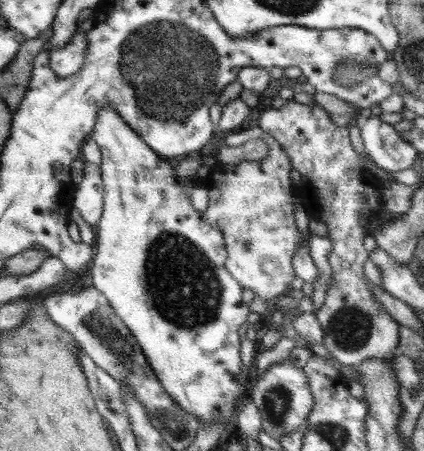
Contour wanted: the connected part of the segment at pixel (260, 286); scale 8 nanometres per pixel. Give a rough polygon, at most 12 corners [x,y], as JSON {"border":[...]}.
{"border":[[259,127],[260,160],[217,161],[201,220],[222,227],[224,268],[269,303],[299,249],[291,159]]}

